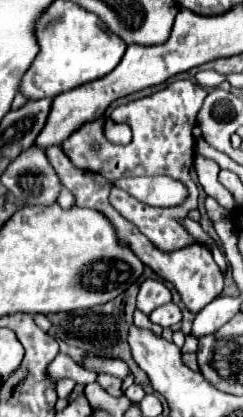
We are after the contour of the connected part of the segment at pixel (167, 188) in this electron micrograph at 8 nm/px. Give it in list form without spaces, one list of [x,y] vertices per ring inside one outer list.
[[[168,176],[122,178],[114,184],[150,206],[174,206],[186,198],[186,188],[178,180],[170,180]]]

